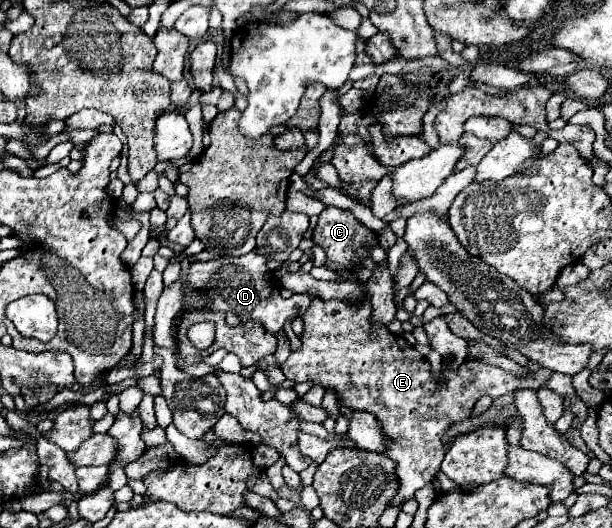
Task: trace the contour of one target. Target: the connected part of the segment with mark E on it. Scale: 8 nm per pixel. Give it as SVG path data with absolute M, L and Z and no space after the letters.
M311 298L307 314L303 314L303 348L301 352L291 352L281 370L287 380L321 384L339 404L377 416L387 438L387 456L395 460L395 474L399 478L399 494L395 494L391 506L401 506L417 490L435 480L445 456L445 430L451 422L467 418L479 396L489 394L497 398L515 388L537 390L553 374L547 368L539 368L527 376L515 376L499 366L465 358L459 368L443 364L443 384L439 384L425 356L407 344L403 336L391 334L385 326L371 326L369 316L369 298L357 306Z

